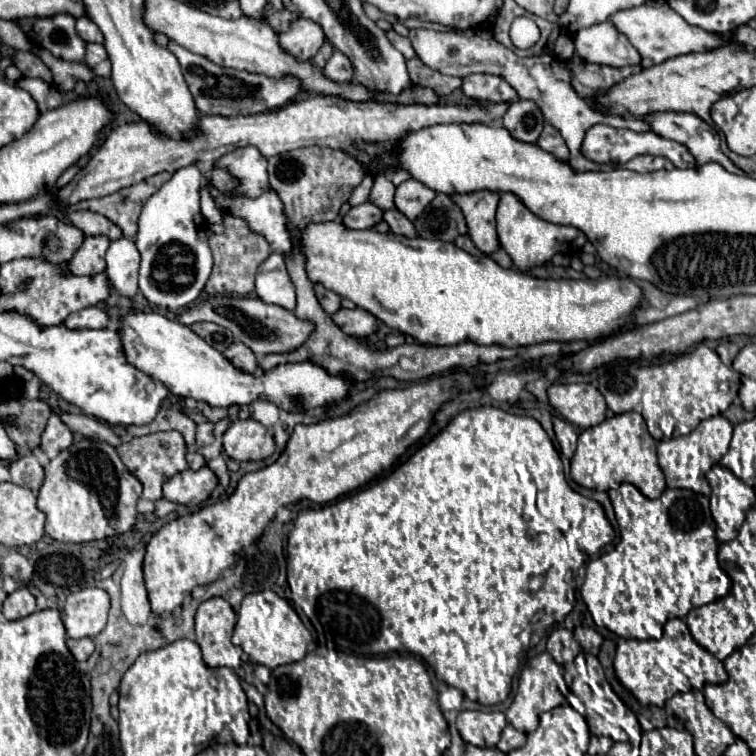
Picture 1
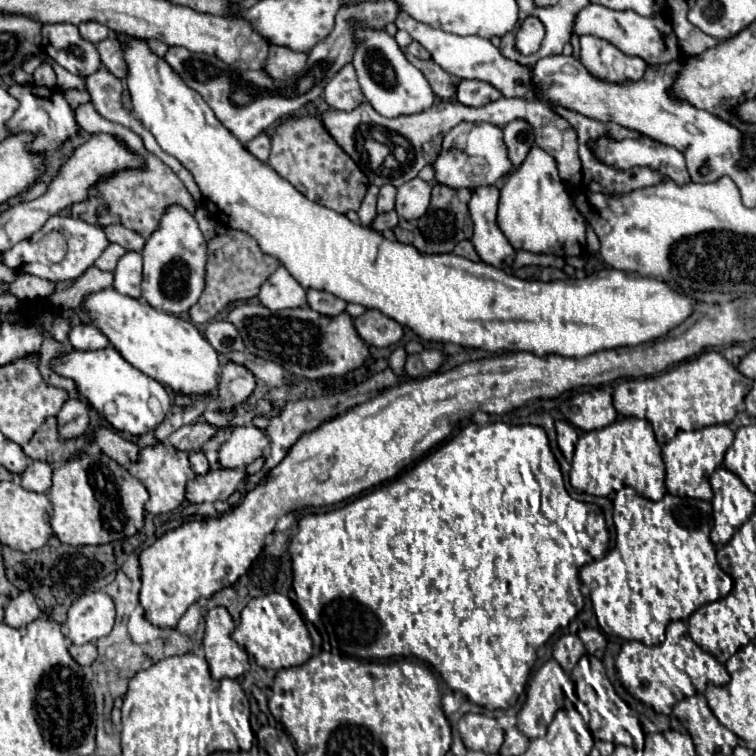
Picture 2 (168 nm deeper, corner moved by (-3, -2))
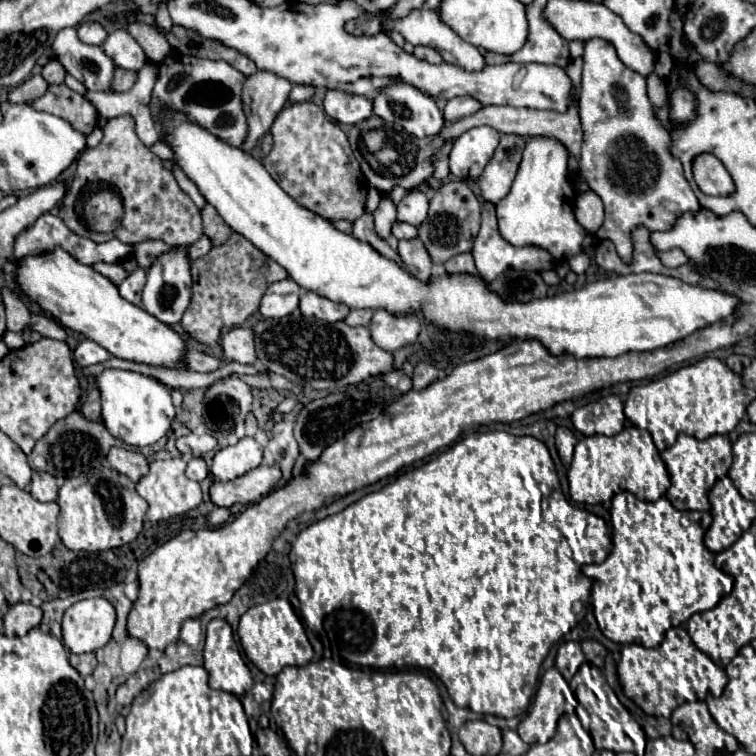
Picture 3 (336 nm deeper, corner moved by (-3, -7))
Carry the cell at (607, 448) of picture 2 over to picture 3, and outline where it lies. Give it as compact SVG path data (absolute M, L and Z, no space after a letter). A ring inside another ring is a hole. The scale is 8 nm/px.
M626 427L614 437L592 435L578 441L568 471L568 483L570 483L570 497L576 503L594 505L594 503L606 503L614 495L625 491L633 493L643 501L656 501L668 491L670 477L652 441L652 435L638 427ZM608 465L612 467L608 469Z

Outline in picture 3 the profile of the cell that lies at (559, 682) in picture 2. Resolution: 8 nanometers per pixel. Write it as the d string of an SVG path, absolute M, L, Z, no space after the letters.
M548 669L540 679L540 687L528 715L518 725L518 735L528 745L548 741L556 731L558 719L574 713L577 705L573 691L558 669Z

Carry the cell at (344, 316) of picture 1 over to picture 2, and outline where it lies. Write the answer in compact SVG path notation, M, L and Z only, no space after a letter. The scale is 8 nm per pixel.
M366 310L354 320L358 334L376 348L392 346L404 336L404 326L396 320L384 316L380 310Z

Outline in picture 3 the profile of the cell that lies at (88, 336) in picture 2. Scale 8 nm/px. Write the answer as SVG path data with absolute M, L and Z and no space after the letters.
M82 339L76 349L74 349L74 361L80 365L80 367L86 367L86 365L94 365L94 363L104 363L110 359L110 353L100 347L98 343L94 343L92 339Z

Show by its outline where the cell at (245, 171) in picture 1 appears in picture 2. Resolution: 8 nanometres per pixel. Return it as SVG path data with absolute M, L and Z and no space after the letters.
M262 132L260 136L256 136L254 140L250 140L246 144L246 148L262 162L268 162L268 154L270 154L270 136L266 132Z

